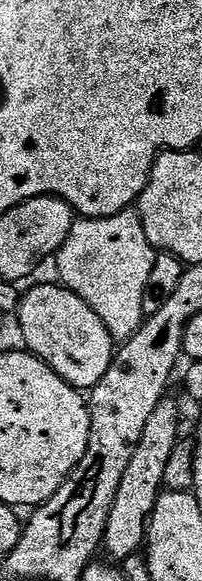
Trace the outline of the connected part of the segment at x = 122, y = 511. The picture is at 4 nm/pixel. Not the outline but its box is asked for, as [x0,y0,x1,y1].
[103,400,182,560]

